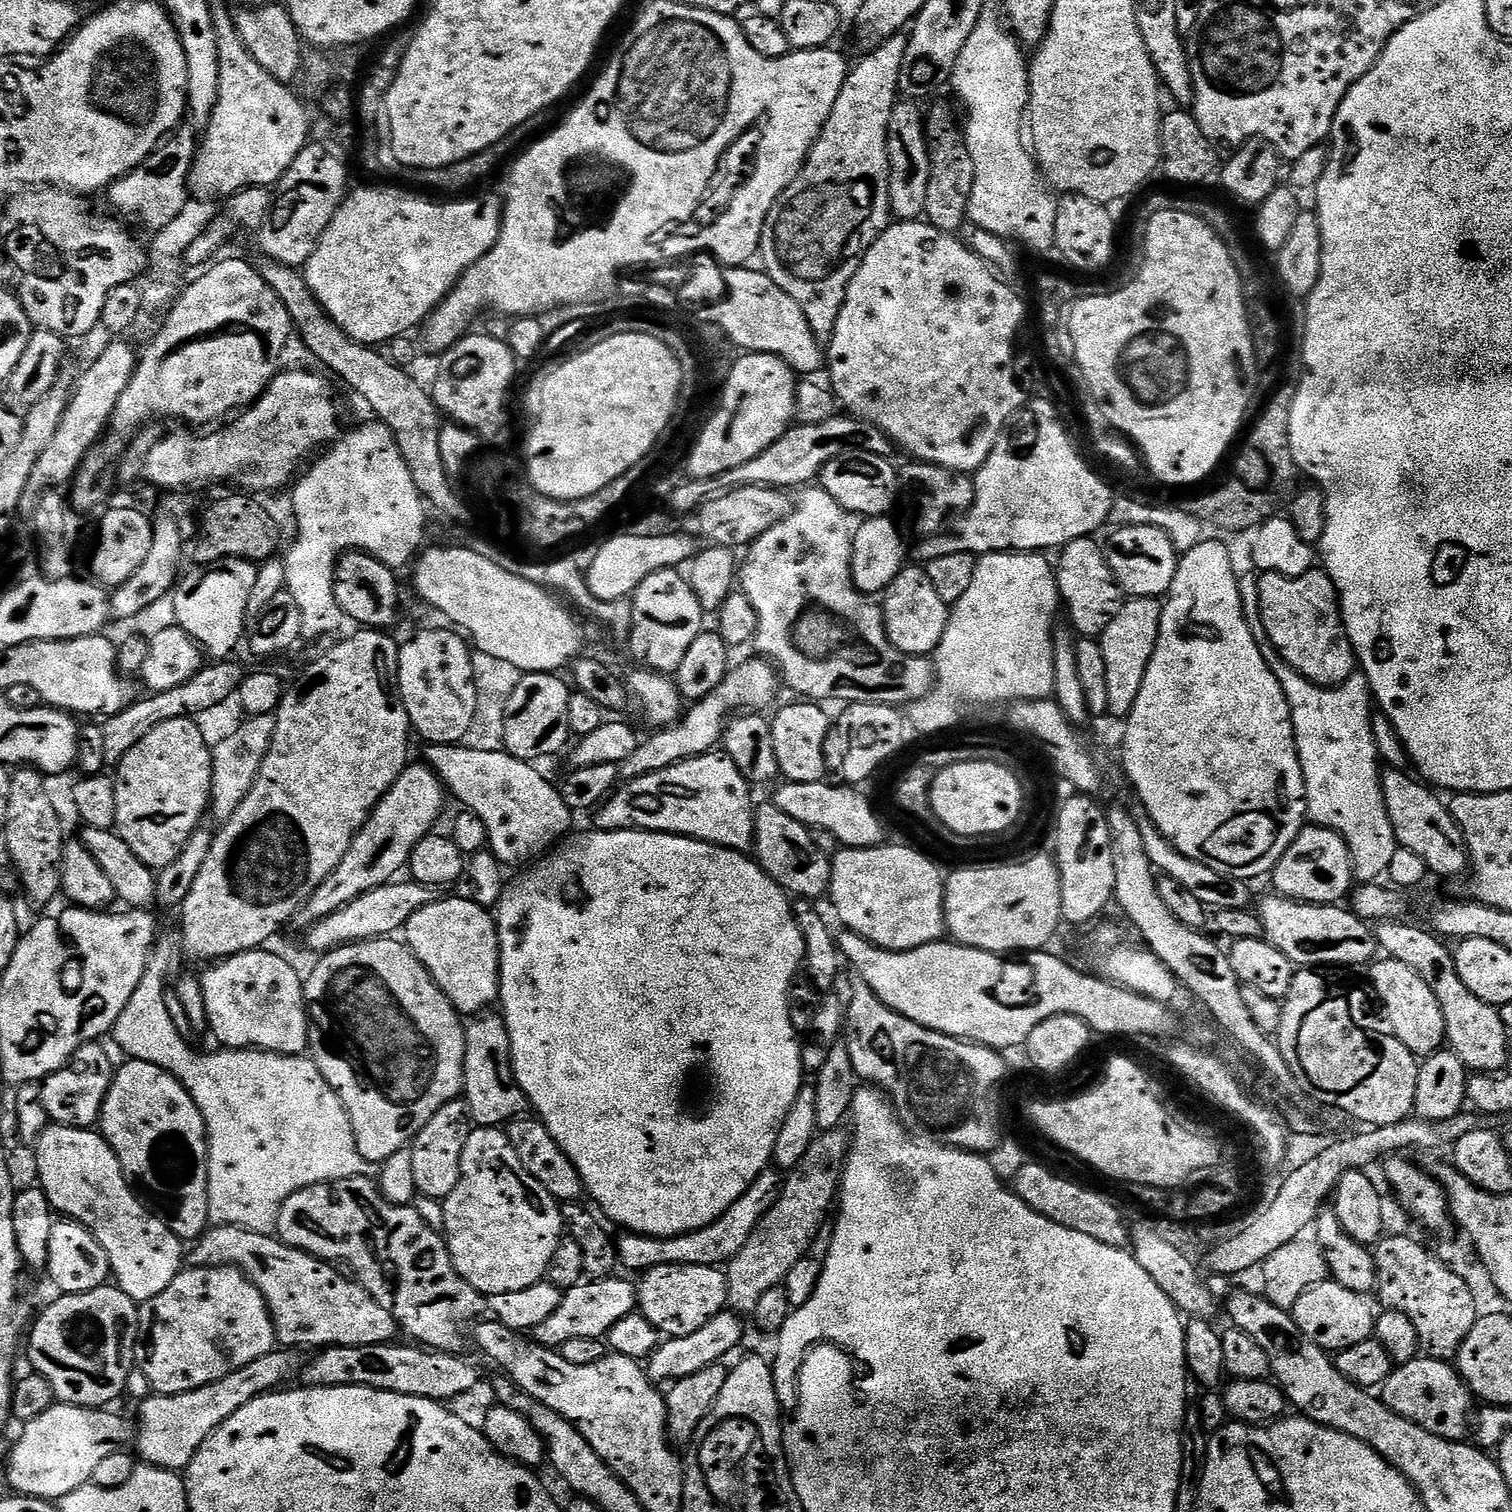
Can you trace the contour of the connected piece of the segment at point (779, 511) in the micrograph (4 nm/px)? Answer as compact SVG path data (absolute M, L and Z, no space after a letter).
M742 486L729 492L723 492L713 500L708 500L701 508L697 508L683 521L683 531L695 536L697 541L707 542L718 548L743 549L752 544L770 526L782 522L790 511L790 500L779 488L763 488L762 486Z

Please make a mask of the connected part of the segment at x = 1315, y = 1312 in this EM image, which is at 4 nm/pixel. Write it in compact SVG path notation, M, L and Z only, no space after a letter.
M1327 1278L1312 1288L1306 1288L1290 1311L1306 1338L1314 1341L1319 1348L1335 1354L1363 1340L1373 1339L1377 1313L1372 1312L1368 1302L1368 1296L1354 1294L1354 1290L1346 1290L1346 1286Z

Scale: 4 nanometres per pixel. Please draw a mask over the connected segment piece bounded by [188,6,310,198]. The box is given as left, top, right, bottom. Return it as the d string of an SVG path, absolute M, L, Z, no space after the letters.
M220 6L213 7L214 30L218 34L218 106L207 128L203 129L202 139L196 149L196 160L192 163L192 173L188 176L191 195L196 198L231 198L243 188L263 188L273 186L292 168L292 163L300 160L300 151L310 140L310 117L301 97L291 91L289 85L278 82L246 50L236 29L233 13Z

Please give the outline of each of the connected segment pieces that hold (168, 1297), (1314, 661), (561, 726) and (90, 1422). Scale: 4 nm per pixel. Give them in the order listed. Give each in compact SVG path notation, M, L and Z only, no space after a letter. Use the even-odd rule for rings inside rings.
M213 1264L206 1268L185 1267L162 1294L139 1305L140 1334L136 1342L138 1371L146 1374L149 1389L157 1396L177 1396L198 1390L242 1366L250 1366L254 1358L262 1358L277 1347L276 1327L258 1286L242 1269L231 1264Z
M1313 570L1301 576L1283 576L1266 572L1259 581L1262 622L1266 622L1266 634L1270 634L1280 657L1312 684L1322 688L1345 684L1357 671L1358 661L1340 613L1340 594L1328 573Z
M530 672L521 675L518 688L509 696L504 712L504 751L516 759L539 762L543 756L552 756L570 744L569 685L560 681L559 675L550 672ZM569 740L569 744L568 744ZM568 744L568 745L567 745Z
M53 1403L46 1414L38 1414L31 1422L19 1429L20 1437L8 1456L8 1475L6 1481L13 1493L21 1496L33 1496L36 1500L59 1502L66 1494L89 1483L94 1469L112 1452L118 1452L129 1447L134 1436L131 1428L120 1416L111 1416L108 1410L98 1408L79 1408L73 1404Z

